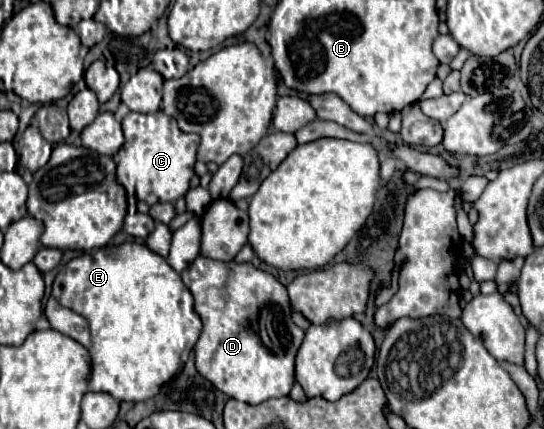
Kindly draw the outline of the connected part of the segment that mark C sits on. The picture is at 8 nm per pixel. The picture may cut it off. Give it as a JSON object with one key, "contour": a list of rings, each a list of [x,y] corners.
{"contour":[[[163,110],[155,114],[129,112],[123,118],[125,144],[119,150],[117,160],[117,180],[123,184],[128,195],[147,202],[149,206],[157,202],[177,202],[187,190],[189,180],[195,176],[195,152],[199,146],[197,134],[185,134],[179,130],[175,118],[167,116]]]}

